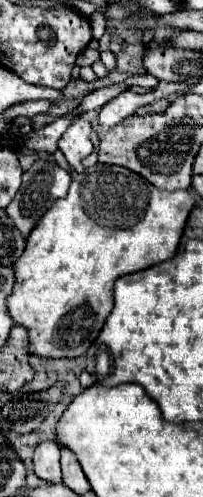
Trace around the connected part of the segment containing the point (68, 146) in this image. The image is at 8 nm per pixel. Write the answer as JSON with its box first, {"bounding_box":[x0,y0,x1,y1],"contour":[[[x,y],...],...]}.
{"bounding_box":[58,118,92,166],"contour":[[[76,118],[58,140],[58,150],[64,154],[70,166],[78,166],[82,158],[92,152],[92,126],[90,122]]]}

